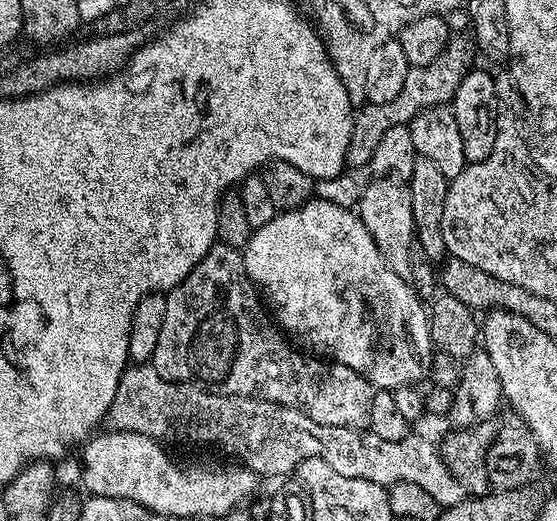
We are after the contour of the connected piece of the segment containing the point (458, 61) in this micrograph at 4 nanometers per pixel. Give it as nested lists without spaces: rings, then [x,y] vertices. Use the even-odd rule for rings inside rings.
[[[457,39],[450,40],[449,46],[435,59],[435,63],[427,63],[427,67],[410,67],[403,82],[403,89],[391,102],[373,105],[366,103],[356,110],[353,118],[353,130],[351,131],[351,143],[347,145],[345,164],[350,170],[361,169],[370,164],[372,153],[383,135],[391,127],[408,125],[413,118],[420,115],[424,109],[435,109],[450,104],[463,79],[468,75],[471,68],[469,53],[465,45]]]

